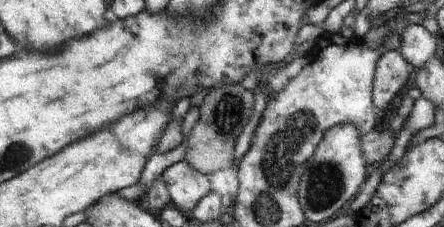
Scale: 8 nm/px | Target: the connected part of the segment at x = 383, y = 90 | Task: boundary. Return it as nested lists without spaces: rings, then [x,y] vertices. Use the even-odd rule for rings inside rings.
[[[385,51],[379,57],[372,83],[375,107],[386,113],[395,95],[406,85],[411,70],[410,63],[398,51]]]

